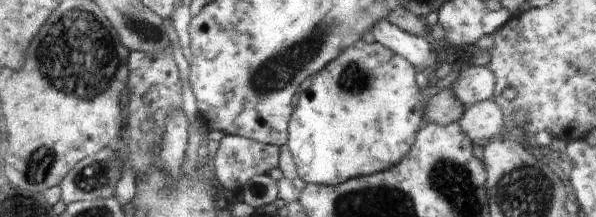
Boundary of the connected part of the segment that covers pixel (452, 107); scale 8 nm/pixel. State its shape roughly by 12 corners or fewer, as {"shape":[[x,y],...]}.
{"shape":[[444,88],[426,100],[424,117],[446,126],[466,107]]}

